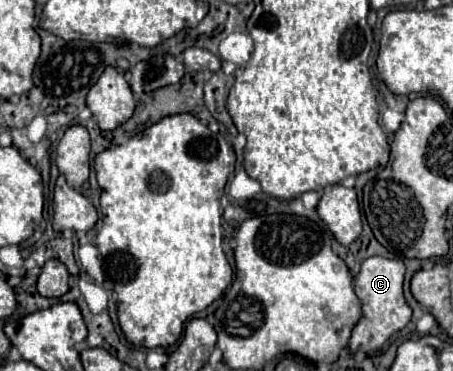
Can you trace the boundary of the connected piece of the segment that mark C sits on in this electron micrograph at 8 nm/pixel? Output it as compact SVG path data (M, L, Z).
M369 257L363 261L361 271L355 279L355 293L361 301L363 313L349 339L351 351L363 349L365 353L375 353L395 331L403 329L409 323L413 311L403 297L403 281L405 281L405 263L401 258Z

